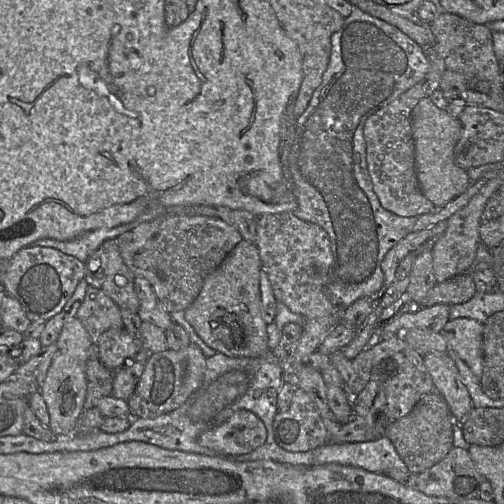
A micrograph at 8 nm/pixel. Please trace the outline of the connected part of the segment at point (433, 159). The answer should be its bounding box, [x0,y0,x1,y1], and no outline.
[411,98,470,207]

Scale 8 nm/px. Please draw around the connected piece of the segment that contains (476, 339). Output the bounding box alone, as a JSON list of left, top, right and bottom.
[442,318,483,379]

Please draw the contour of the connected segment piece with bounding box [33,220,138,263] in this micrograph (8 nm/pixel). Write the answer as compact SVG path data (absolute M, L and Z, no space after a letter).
M134 220L114 228L96 229L68 241L44 238L36 241L33 245L56 249L84 263L103 242L109 239L116 239L121 234L131 231L137 226L137 220Z

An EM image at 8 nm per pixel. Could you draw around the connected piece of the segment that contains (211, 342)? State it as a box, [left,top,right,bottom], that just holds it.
[184,240,268,358]

